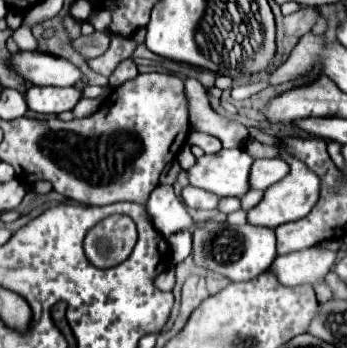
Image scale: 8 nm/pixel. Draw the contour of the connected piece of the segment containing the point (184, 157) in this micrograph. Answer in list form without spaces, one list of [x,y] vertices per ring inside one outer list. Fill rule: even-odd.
[[[185,145],[181,151],[179,151],[179,155],[177,155],[177,161],[179,161],[179,165],[181,165],[181,169],[191,169],[193,165],[195,165],[195,157],[193,157],[193,153],[191,153],[191,149],[189,149],[189,145]]]

